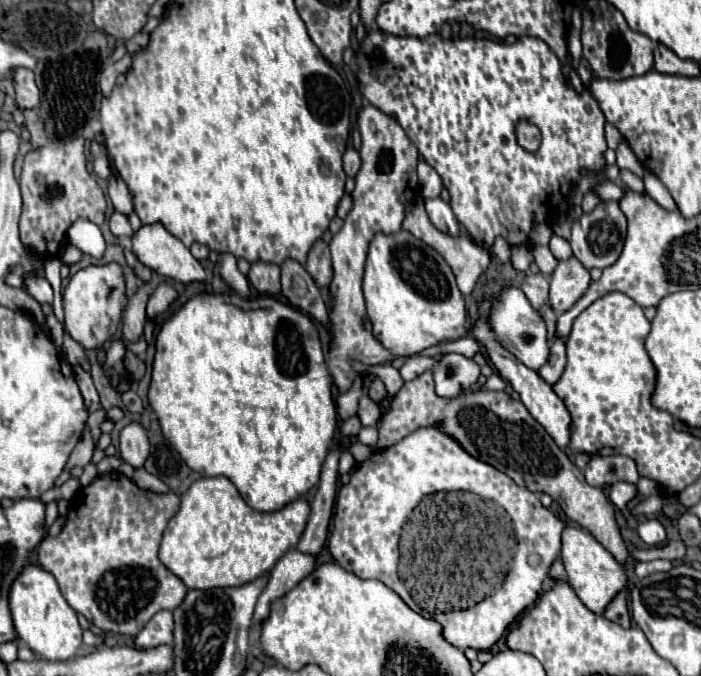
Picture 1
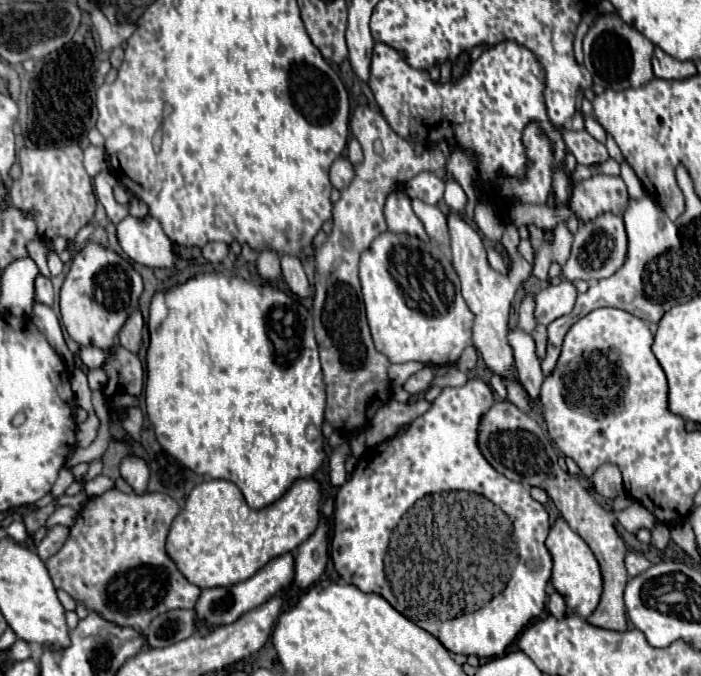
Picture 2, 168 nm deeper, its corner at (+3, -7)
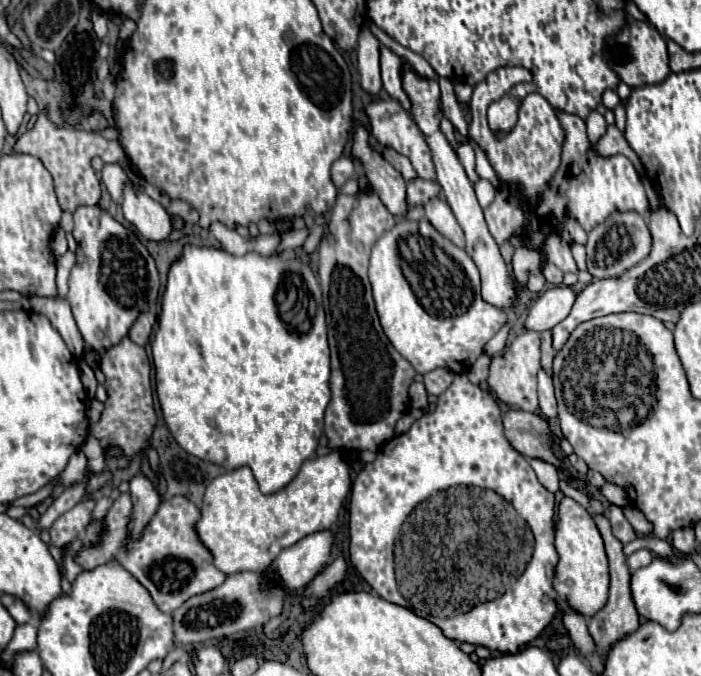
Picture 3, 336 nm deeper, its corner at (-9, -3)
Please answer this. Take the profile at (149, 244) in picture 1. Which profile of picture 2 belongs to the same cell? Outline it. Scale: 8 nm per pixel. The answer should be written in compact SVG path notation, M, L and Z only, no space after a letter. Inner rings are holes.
M126 216L118 226L118 240L122 250L138 264L148 268L174 268L178 254L164 234L158 220L146 216L144 220Z

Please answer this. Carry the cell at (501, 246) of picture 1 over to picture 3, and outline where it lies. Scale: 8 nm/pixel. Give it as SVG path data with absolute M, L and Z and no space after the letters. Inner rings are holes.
M462 142L462 144L458 144L457 154L460 156L460 162L462 162L468 178L472 182L478 182L478 174L474 170L474 162L476 162L476 158L474 158L474 146L468 144L468 142Z

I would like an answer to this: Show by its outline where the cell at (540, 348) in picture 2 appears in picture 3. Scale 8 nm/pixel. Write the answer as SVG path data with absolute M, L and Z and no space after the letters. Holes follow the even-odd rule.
M542 332L540 338L542 338L542 346L540 346L540 350L542 350L542 368L548 374L552 374L552 358L556 354L556 350L552 348L552 334L550 332Z

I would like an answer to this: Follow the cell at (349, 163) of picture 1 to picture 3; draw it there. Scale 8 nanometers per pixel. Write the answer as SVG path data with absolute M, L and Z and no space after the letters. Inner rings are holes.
M344 156L338 158L338 160L332 164L330 174L332 174L332 182L336 184L336 188L340 188L348 178L356 178L356 176L358 176L352 158L344 158Z

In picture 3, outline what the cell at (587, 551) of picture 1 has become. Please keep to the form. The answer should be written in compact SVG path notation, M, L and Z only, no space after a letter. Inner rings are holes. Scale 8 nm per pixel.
M564 498L558 504L558 520L554 534L556 534L554 546L558 552L554 590L578 614L594 616L608 600L608 558L596 522L576 500Z

